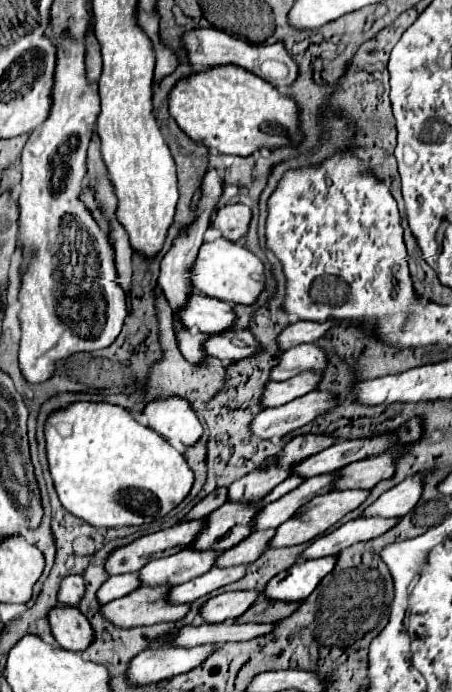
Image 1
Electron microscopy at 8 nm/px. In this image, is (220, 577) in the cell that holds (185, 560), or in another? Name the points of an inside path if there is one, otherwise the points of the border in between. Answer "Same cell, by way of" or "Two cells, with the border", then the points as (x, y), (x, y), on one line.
Two cells, with the border (173, 586), (181, 585), (186, 581), (190, 581), (190, 579), (204, 575), (204, 573), (208, 573), (208, 571), (211, 571), (216, 566)

